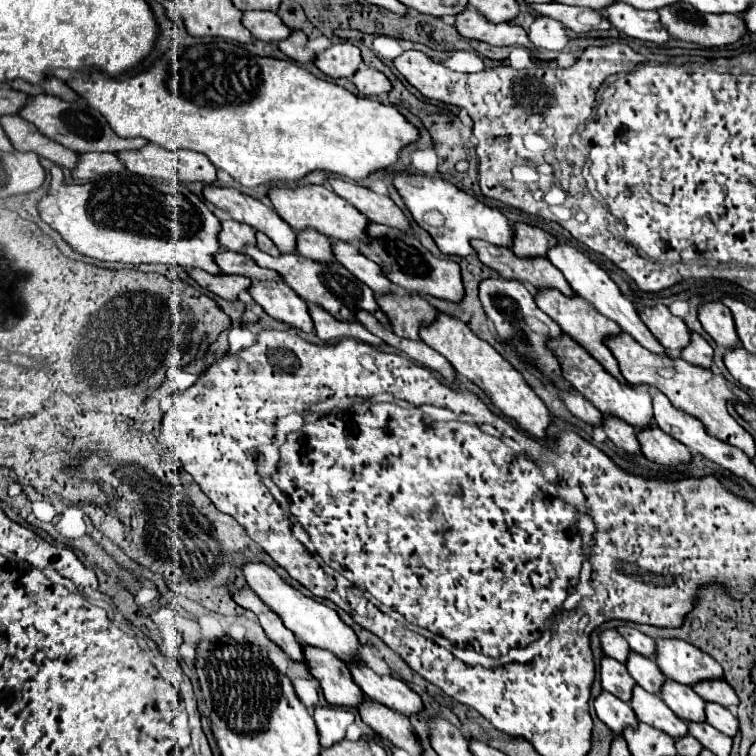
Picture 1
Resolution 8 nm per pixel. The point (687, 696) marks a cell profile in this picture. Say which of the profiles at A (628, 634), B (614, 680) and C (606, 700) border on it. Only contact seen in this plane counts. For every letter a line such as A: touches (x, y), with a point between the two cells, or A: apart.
A: apart
B: apart
C: apart

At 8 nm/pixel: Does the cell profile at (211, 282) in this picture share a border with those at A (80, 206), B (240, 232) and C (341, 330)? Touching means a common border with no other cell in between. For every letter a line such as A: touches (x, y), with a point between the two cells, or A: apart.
A: touches (205, 271)
B: apart
C: apart

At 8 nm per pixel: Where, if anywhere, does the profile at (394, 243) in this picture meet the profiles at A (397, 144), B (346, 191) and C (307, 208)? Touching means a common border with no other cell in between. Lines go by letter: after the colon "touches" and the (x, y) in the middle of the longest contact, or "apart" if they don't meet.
A: apart
B: touches (390, 226)
C: touches (367, 235)

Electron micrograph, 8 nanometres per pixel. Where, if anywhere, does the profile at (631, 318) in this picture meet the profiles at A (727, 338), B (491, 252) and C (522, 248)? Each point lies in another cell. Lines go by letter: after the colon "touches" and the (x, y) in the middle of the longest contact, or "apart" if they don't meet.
A: apart
B: touches (562, 274)
C: touches (551, 247)

